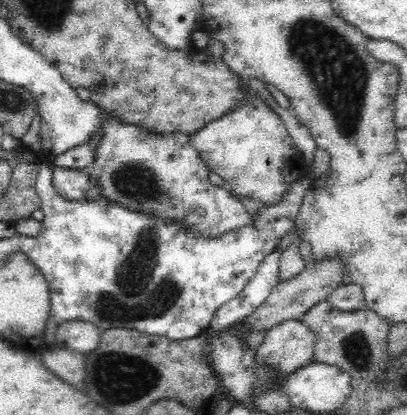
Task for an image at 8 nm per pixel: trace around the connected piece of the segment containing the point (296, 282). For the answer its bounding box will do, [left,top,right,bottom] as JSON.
[243,258,344,331]

